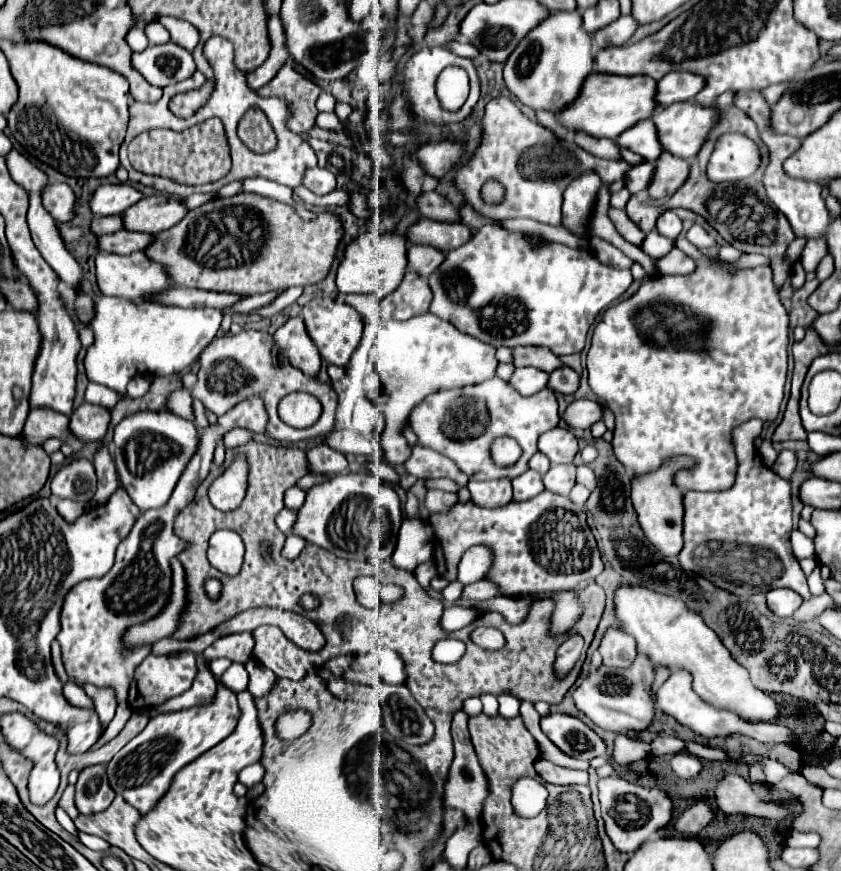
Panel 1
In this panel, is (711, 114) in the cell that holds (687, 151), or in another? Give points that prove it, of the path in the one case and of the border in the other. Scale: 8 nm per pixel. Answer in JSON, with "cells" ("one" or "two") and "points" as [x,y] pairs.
{"cells":"one","points":[[693,129]]}

